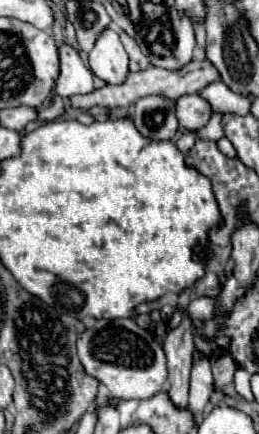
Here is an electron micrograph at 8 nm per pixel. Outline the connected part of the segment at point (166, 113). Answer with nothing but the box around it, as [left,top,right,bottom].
[132,95,180,139]

